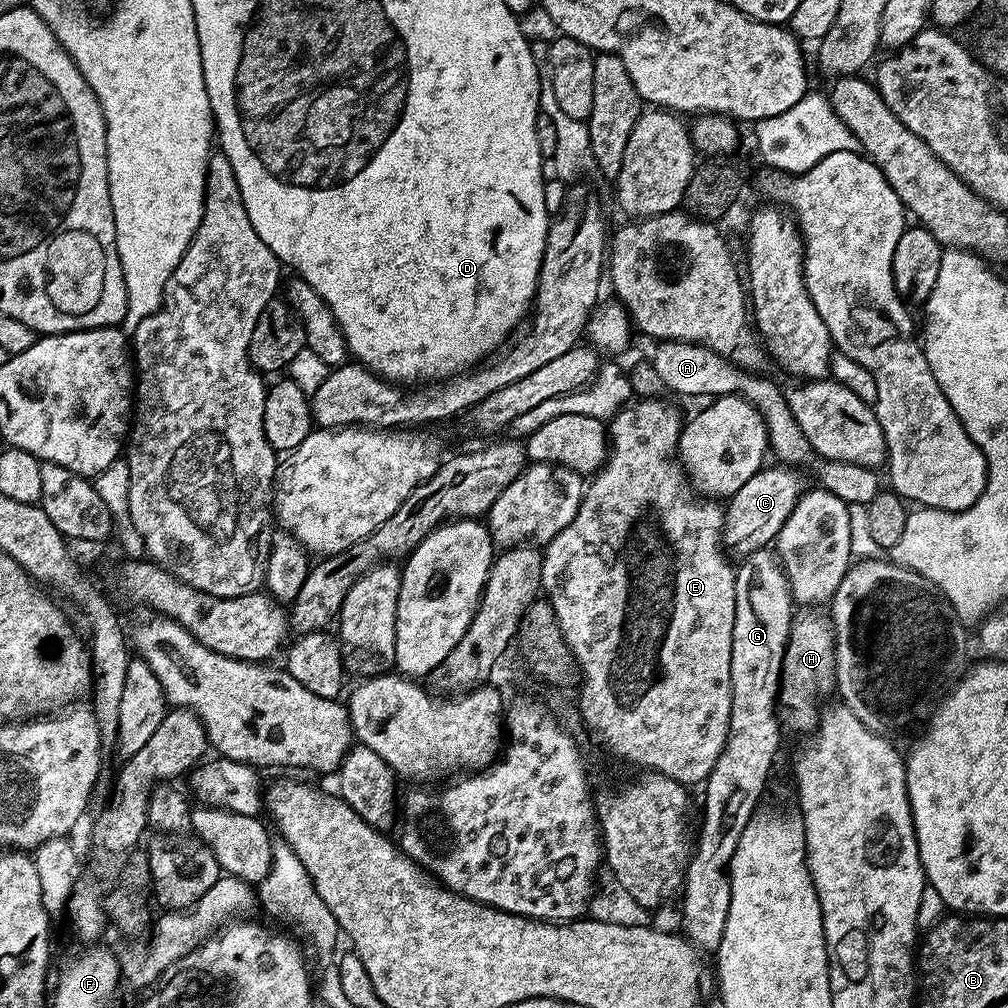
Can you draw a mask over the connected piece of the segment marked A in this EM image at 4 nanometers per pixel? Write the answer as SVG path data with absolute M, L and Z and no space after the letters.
M666 340L655 345L656 350L650 363L655 370L656 379L659 385L666 386L670 391L680 396L708 396L704 398L715 398L718 396L741 395L744 399L751 402L753 406L763 415L764 424L767 427L769 451L771 455L776 456L781 465L793 466L798 468L800 464L806 464L810 458L813 459L814 453L810 442L806 439L806 434L802 433L802 428L798 426L797 419L790 410L788 397L776 383L768 378L758 376L756 372L740 368L727 357L718 354L705 347L703 344L682 343L681 340Z

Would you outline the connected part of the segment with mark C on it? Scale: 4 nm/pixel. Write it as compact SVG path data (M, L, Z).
M784 466L775 467L761 468L750 482L746 482L746 486L742 486L742 490L735 492L727 501L722 544L733 557L743 558L759 548L768 548L780 533L786 518L790 518L790 510L794 510L800 501L802 487L794 474L796 472Z

